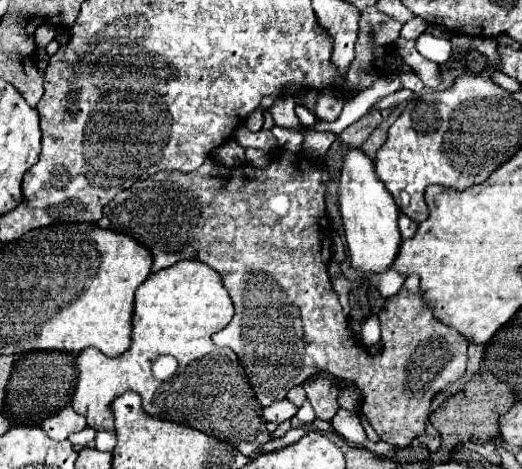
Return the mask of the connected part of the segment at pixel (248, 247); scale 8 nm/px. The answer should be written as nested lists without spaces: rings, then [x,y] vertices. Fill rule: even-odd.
[[[283,149],[267,167],[253,167],[249,163],[223,167],[213,157],[207,157],[205,163],[191,173],[159,171],[149,179],[135,181],[103,207],[103,217],[97,221],[97,227],[129,235],[147,247],[153,257],[153,273],[177,261],[193,259],[221,275],[235,315],[223,331],[213,335],[213,343],[231,349],[239,357],[263,407],[283,399],[291,387],[305,383],[315,373],[329,371],[339,381],[353,381],[361,389],[361,413],[367,415],[381,441],[407,447],[417,435],[425,433],[425,419],[433,395],[465,373],[469,343],[461,339],[455,329],[429,313],[419,297],[417,277],[407,277],[401,291],[389,297],[378,314],[384,342],[381,351],[369,355],[365,347],[355,343],[353,335],[349,335],[349,319],[327,275],[333,235],[325,209],[325,193],[331,181],[333,171],[327,163],[317,163],[289,149]]]

